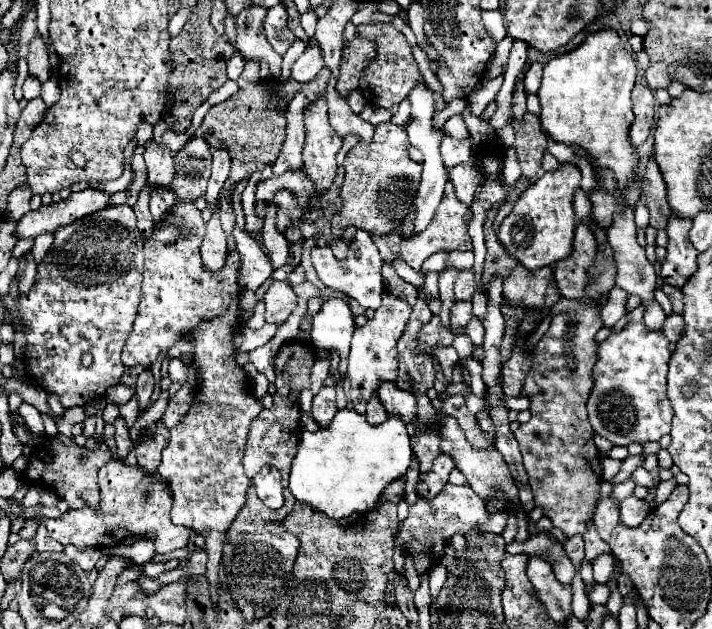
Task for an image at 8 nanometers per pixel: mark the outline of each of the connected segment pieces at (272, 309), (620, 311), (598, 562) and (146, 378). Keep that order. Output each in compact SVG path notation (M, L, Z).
M272 282L264 294L266 302L266 322L284 322L296 308L296 294L286 282Z
M614 286L614 290L610 292L608 302L600 308L600 318L602 318L602 322L604 322L606 328L612 328L626 314L626 310L624 310L626 298L628 298L628 294L624 290L620 290L620 288Z
M600 554L592 560L592 566L594 566L594 580L600 582L600 584L606 584L608 578L612 576L612 570L614 570L614 558L612 554Z
M146 370L138 376L138 382L136 382L136 396L138 396L138 406L140 408L148 406L152 390L154 390L154 376L152 376L152 372Z

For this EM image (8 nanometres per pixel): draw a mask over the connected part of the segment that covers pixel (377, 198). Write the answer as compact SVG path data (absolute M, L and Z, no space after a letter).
M382 122L376 126L370 144L360 142L346 154L344 160L346 176L340 192L342 202L340 202L340 210L332 218L334 236L342 236L344 226L348 224L354 224L356 228L380 236L396 230L402 224L412 204L412 198L418 192L420 172L422 172L422 166L408 158L406 148L408 148L408 136L404 124L396 126L390 122Z

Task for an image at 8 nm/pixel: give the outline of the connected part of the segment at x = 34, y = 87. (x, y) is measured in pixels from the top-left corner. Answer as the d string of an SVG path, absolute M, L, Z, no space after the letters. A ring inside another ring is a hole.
M28 76L26 78L26 82L24 82L24 98L26 100L32 100L32 98L36 98L36 96L40 96L40 88L42 88L42 84L38 82L38 78L36 76Z

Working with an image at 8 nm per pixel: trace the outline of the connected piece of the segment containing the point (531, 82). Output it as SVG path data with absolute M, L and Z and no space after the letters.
M532 62L530 70L526 72L524 86L528 88L528 92L536 94L536 92L538 92L538 88L540 88L540 80L542 80L542 64L540 64L540 62Z

